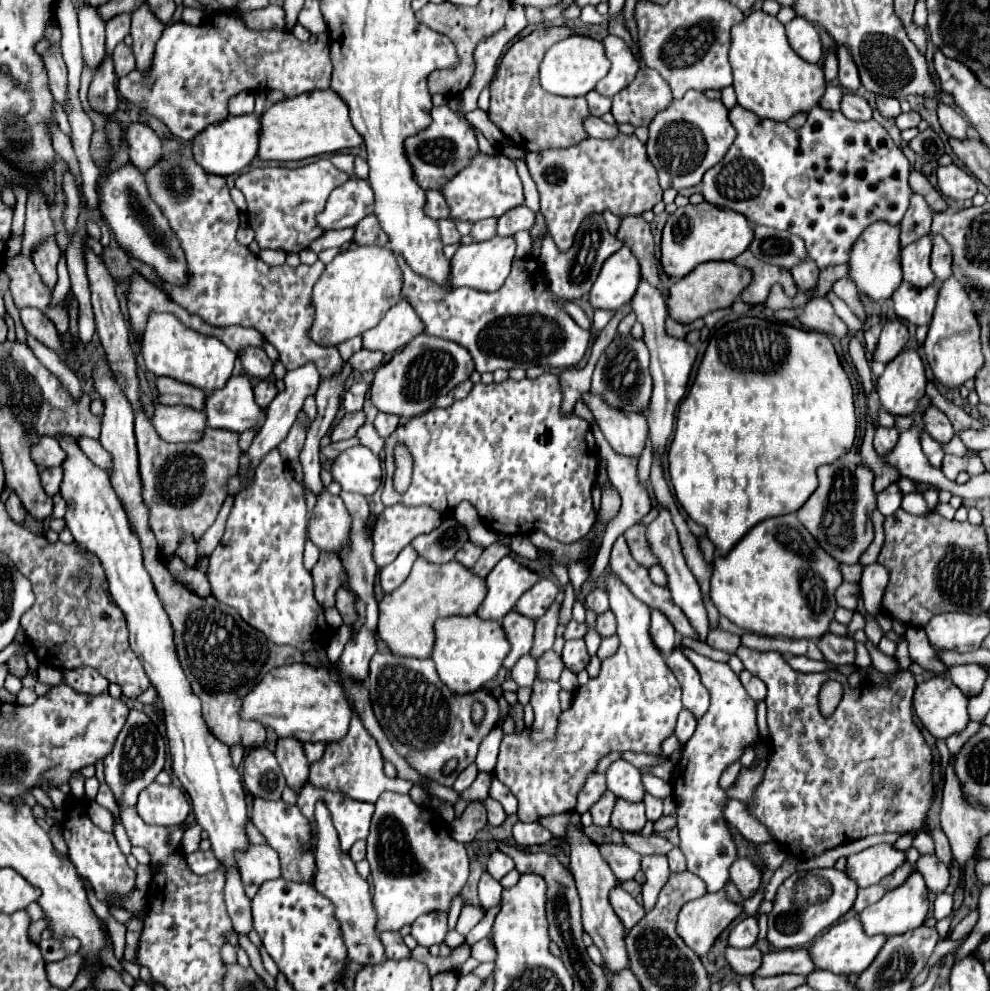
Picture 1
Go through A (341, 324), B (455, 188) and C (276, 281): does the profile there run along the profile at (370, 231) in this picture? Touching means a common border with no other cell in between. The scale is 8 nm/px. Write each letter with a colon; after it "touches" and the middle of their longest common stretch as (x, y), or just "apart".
A: touches (369, 245)
B: apart
C: apart

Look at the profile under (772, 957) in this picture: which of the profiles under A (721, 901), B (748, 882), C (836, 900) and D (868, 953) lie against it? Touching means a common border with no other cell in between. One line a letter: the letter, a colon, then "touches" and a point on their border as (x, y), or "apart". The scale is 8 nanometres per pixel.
A: apart
B: apart
C: touches (789, 948)
D: touches (810, 957)

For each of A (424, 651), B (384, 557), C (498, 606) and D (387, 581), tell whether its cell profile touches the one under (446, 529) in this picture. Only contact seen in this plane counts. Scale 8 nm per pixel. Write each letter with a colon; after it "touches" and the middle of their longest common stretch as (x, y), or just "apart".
A: touches (433, 562)
B: touches (427, 533)
C: apart
D: touches (413, 549)

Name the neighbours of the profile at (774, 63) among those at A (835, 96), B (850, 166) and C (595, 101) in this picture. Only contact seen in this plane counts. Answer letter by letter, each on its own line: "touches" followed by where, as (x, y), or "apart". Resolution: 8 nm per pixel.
A: touches (823, 94)
B: touches (758, 115)
C: apart

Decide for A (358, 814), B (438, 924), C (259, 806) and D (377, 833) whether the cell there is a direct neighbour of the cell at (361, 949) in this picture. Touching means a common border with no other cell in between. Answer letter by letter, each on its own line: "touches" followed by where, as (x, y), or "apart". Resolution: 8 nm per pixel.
A: touches (332, 824)
B: apart
C: touches (315, 866)
D: touches (375, 911)

